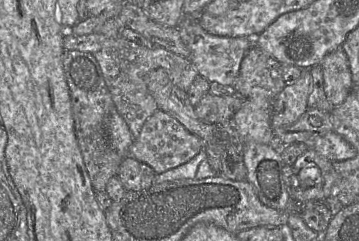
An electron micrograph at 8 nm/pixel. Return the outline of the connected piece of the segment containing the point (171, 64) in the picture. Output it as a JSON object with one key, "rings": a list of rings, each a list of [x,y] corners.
{"rings":[[[123,37],[107,38],[101,50],[94,56],[100,66],[115,108],[126,121],[134,139],[139,136],[145,121],[158,110],[145,83],[144,78],[148,72],[163,68],[168,73],[171,83],[186,92],[199,75],[188,58],[160,46],[148,48]]]}

